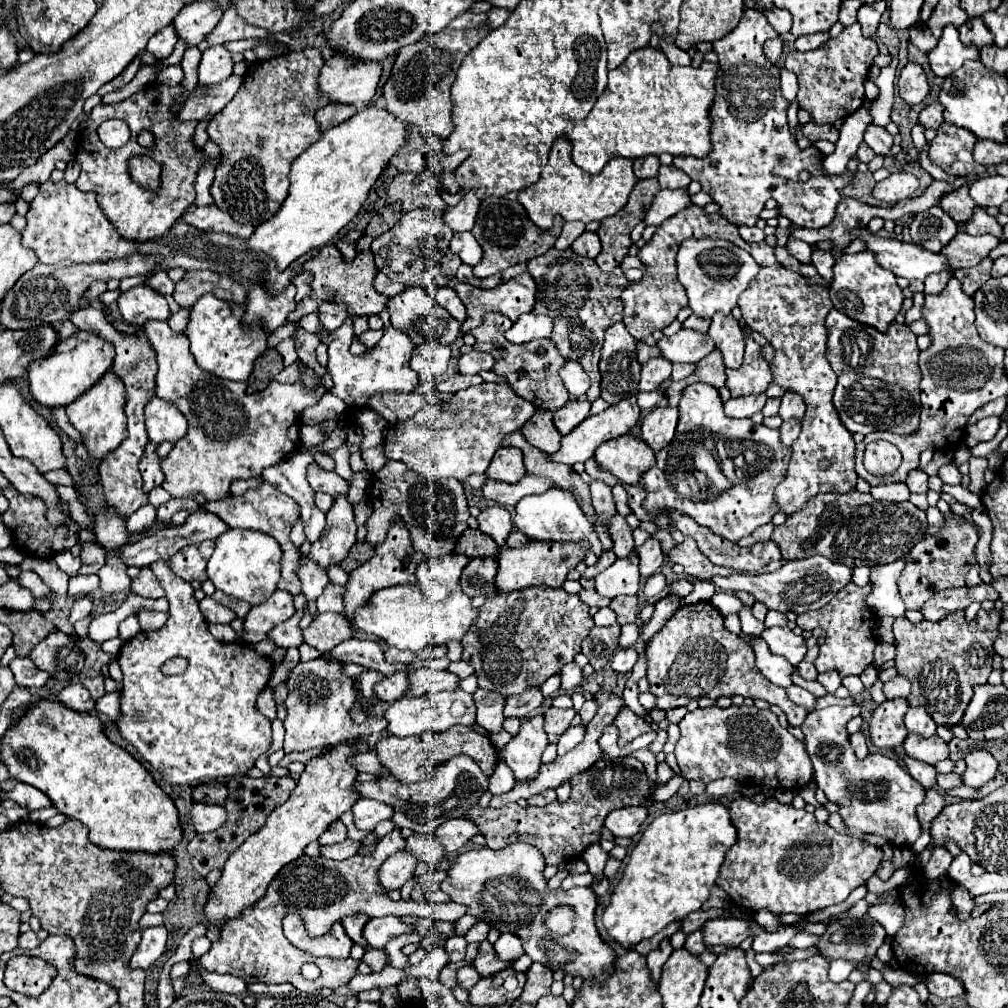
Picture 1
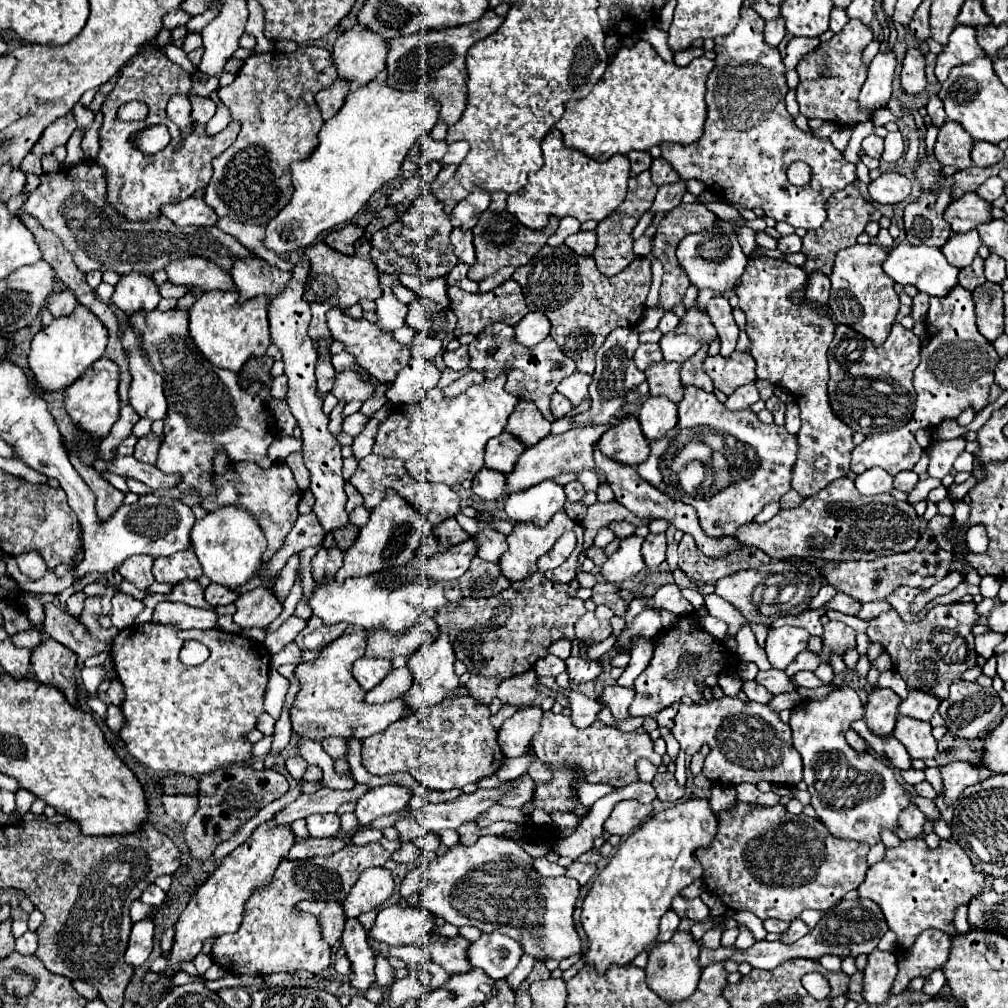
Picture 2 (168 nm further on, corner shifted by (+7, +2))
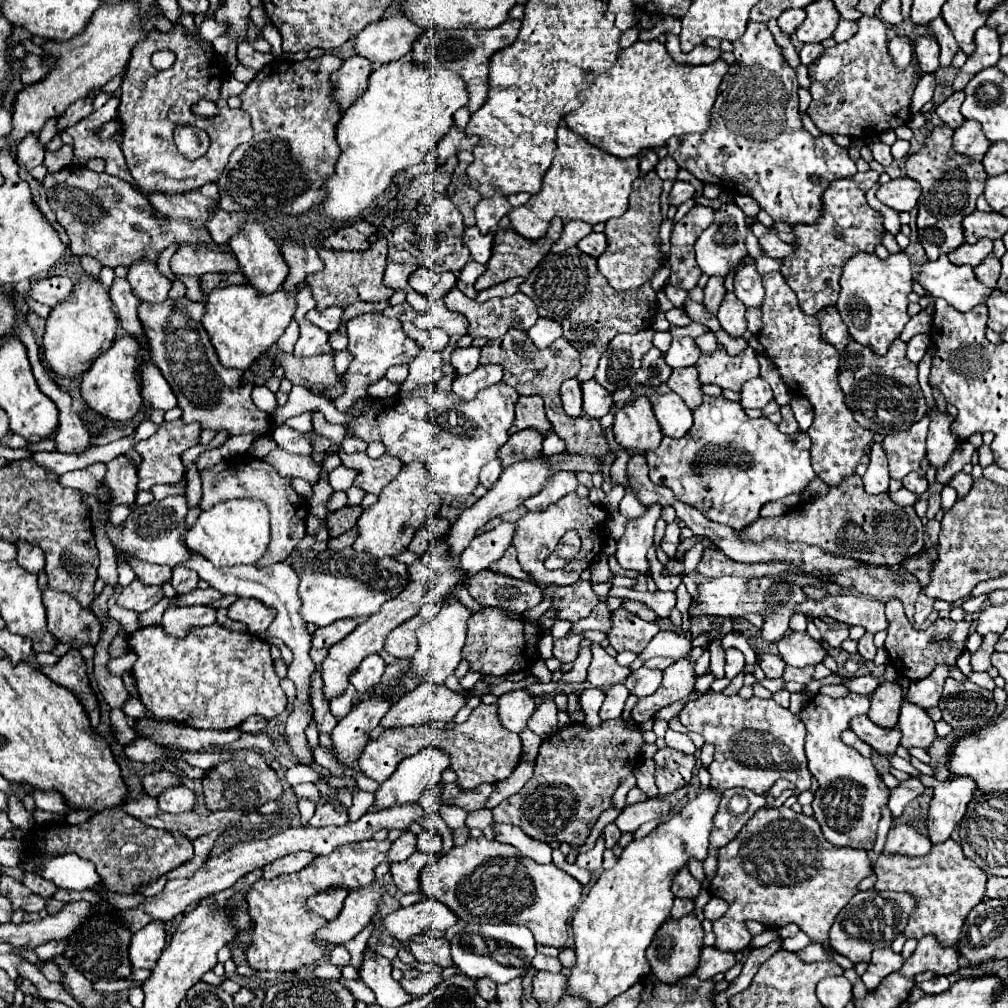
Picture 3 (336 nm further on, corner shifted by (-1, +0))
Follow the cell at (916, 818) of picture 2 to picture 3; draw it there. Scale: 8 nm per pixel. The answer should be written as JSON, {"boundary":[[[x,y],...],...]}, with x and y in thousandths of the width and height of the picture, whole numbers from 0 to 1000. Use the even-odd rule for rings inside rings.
{"boundary":[[[889,819],[879,829],[877,847],[893,847],[893,849],[917,849],[925,841],[925,835],[911,827],[905,819]]]}

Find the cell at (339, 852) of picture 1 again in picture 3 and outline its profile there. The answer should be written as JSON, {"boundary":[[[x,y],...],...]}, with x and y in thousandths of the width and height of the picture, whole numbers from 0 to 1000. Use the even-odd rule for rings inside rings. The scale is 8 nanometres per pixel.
{"boundary":[[[294,845],[294,847],[286,847],[282,851],[276,851],[274,855],[268,855],[266,859],[260,861],[260,871],[268,873],[274,871],[278,867],[288,867],[294,863],[300,863],[302,859],[306,859],[306,855],[312,853],[312,847],[304,847],[304,845]]]}

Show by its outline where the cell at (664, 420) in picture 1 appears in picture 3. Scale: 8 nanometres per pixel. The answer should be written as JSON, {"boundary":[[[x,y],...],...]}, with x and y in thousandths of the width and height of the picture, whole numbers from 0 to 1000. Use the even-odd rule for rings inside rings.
{"boundary":[[[663,389],[651,393],[647,397],[649,411],[655,419],[657,431],[667,435],[677,435],[687,423],[687,407],[679,401],[679,397],[671,389]]]}

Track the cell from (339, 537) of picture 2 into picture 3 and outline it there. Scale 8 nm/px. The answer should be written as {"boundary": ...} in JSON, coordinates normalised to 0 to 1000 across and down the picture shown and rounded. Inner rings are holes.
{"boundary":[[[341,502],[341,504],[333,506],[333,508],[327,508],[325,514],[323,514],[327,534],[333,534],[333,532],[341,530],[343,526],[351,524],[355,514],[357,514],[357,510],[359,510],[357,502]]]}

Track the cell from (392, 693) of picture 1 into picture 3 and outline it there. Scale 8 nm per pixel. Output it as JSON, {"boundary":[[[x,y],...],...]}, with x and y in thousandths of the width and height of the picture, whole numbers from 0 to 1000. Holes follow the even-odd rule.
{"boundary":[[[369,649],[365,653],[361,653],[361,657],[355,661],[353,667],[347,669],[347,679],[361,688],[363,685],[367,685],[373,677],[377,677],[377,671],[381,669],[381,655],[375,649]]]}

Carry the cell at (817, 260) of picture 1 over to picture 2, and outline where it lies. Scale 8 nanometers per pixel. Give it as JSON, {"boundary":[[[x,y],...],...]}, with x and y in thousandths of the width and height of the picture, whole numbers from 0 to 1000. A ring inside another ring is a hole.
{"boundary":[[[815,270],[804,272],[804,284],[800,288],[800,296],[808,302],[821,302],[821,290],[823,290],[823,278]]]}

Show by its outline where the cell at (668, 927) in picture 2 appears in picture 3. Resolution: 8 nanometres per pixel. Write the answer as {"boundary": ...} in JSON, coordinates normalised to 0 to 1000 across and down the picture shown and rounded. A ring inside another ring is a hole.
{"boundary":[[[669,891],[669,899],[667,899],[665,909],[667,911],[677,911],[683,905],[688,905],[688,893],[687,895],[679,895],[679,891]]]}

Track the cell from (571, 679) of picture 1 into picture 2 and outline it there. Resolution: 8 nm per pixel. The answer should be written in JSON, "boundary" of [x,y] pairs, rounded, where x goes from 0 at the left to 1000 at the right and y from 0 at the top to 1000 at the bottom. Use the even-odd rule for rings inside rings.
{"boundary":[[[565,651],[562,655],[562,667],[567,679],[577,679],[577,677],[585,677],[593,673],[593,669],[597,667],[597,661],[593,659],[593,655],[583,657],[577,651]]]}

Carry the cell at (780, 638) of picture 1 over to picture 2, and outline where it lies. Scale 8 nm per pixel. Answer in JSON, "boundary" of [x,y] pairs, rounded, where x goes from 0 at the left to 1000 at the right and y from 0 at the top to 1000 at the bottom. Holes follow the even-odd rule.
{"boundary":[[[776,621],[776,623],[766,623],[760,633],[760,651],[764,659],[772,665],[780,665],[782,659],[800,643],[804,629],[798,623],[790,621]]]}

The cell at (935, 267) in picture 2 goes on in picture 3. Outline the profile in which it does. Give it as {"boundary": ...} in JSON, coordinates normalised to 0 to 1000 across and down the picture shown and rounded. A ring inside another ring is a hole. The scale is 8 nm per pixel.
{"boundary":[[[938,252],[927,260],[919,260],[911,280],[923,294],[937,296],[952,310],[960,310],[966,304],[978,300],[978,296],[986,290],[986,286],[980,286],[968,278],[962,264],[942,262]]]}

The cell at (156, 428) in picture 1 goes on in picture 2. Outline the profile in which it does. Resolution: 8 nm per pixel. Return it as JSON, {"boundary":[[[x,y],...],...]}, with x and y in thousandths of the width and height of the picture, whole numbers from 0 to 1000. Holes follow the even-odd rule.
{"boundary":[[[125,321],[123,329],[121,329],[121,341],[123,345],[127,345],[127,357],[129,357],[129,371],[131,371],[131,387],[129,387],[129,401],[135,407],[135,411],[139,415],[149,415],[151,419],[155,417],[165,417],[165,393],[161,389],[161,373],[155,371],[149,363],[147,357],[143,355],[143,349],[139,345],[139,333],[129,325],[129,321]]]}

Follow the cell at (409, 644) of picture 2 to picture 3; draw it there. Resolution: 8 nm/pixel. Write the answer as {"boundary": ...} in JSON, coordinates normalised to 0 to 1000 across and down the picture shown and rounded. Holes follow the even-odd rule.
{"boundary":[[[411,611],[411,613],[407,613],[405,617],[401,617],[399,621],[391,623],[391,625],[385,629],[383,637],[381,637],[381,645],[383,645],[385,649],[393,651],[393,653],[407,653],[407,651],[411,651],[411,647],[415,645],[415,635],[413,635],[411,627],[413,627],[413,623],[417,623],[421,617],[423,617],[421,613]]]}

